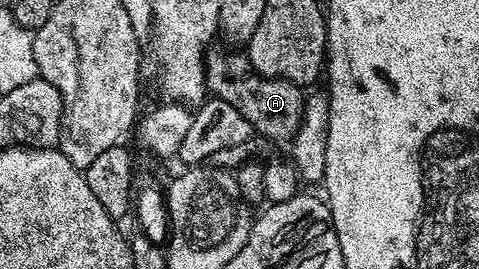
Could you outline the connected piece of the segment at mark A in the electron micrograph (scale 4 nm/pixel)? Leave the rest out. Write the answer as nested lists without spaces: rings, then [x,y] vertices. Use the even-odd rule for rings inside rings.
[[[211,46],[204,55],[207,92],[215,99],[228,101],[232,109],[244,113],[251,128],[263,140],[264,138],[275,139],[283,145],[289,144],[302,124],[302,114],[306,108],[303,88],[297,87],[287,79],[264,77],[251,65],[249,54],[242,52],[241,55],[238,52],[241,50],[227,49],[225,46],[213,47]],[[225,49],[230,51],[225,51]]]

